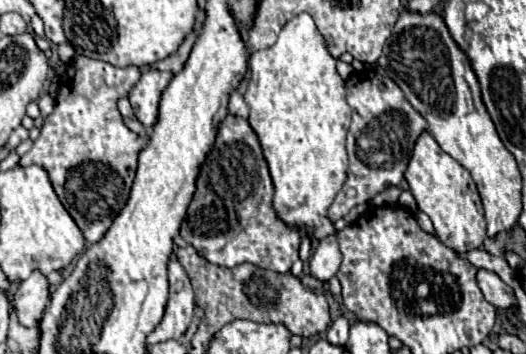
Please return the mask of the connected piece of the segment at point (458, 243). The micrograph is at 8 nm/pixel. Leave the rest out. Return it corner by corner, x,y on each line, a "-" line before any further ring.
423,132
419,136
405,172
405,180
409,182
409,190
413,192
419,210
423,210
431,218
435,234
445,246
449,246
455,252
483,248
487,232
477,186
471,174
447,152
443,152
431,134

